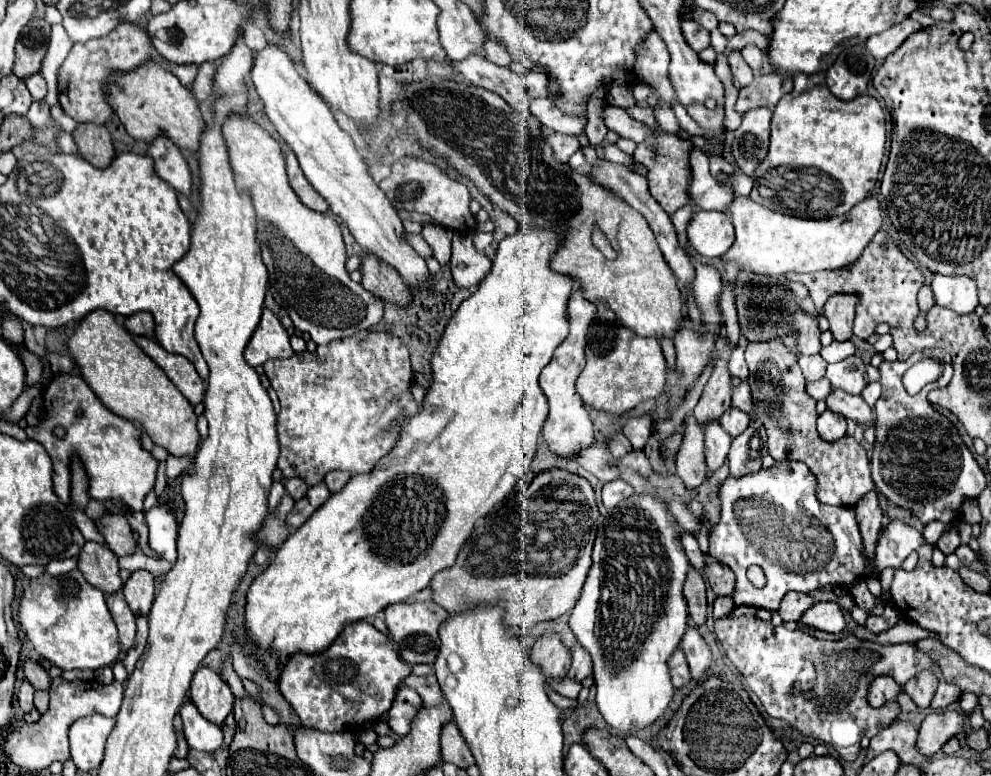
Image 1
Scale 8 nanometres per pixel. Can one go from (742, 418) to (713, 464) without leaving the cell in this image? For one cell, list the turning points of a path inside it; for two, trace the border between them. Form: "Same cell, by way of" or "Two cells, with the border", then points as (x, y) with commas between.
Two cells, with the border (719, 419), (722, 428), (725, 428), (726, 432), (730, 434), (730, 436), (733, 439)

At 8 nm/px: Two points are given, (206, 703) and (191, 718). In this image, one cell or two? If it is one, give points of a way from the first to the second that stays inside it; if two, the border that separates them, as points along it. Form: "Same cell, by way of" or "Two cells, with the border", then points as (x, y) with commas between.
Two cells, with the border (188, 698), (192, 699), (192, 702), (194, 702), (204, 718), (221, 726)

